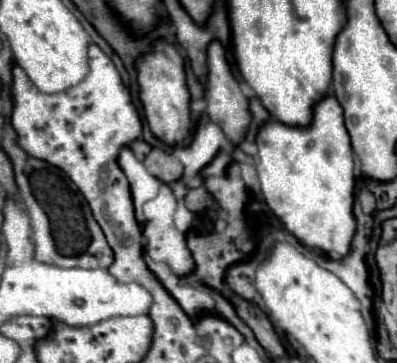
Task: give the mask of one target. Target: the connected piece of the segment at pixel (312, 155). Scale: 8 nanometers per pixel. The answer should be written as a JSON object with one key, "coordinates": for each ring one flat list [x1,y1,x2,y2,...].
{"coordinates":[[327,96,315,106,315,116,311,126,307,128,291,128,277,120,269,120,257,136,259,158,255,168,259,172,261,192,265,196,265,204,269,212,283,224,287,232,291,232,303,246,321,250,323,254,333,254,335,258,347,256,351,252,351,240,355,234,355,216,353,216,353,190,355,190,355,174,353,174,353,152,351,140,347,136,345,118,335,96]]}

